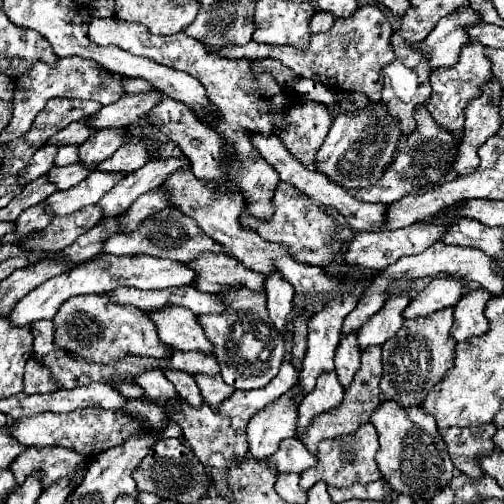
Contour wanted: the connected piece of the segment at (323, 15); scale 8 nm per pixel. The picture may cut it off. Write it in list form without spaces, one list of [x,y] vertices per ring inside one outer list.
[[[317,11],[309,23],[311,33],[321,33],[321,31],[329,31],[333,27],[335,19],[333,15],[329,15],[329,11]]]

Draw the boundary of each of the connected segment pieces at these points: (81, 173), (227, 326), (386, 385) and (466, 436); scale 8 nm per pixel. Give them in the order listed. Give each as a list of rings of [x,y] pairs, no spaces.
[[[73,163],[65,167],[53,167],[49,171],[49,179],[57,185],[57,189],[69,189],[81,183],[95,167],[85,167],[85,163]]]
[[[245,287],[223,291],[223,301],[229,305],[225,315],[201,315],[197,321],[205,329],[205,335],[215,345],[215,357],[221,367],[221,377],[235,389],[261,389],[279,371],[285,359],[283,335],[269,323],[265,295],[249,291]]]
[[[453,307],[431,313],[429,317],[419,317],[415,321],[405,321],[395,337],[387,339],[383,349],[383,379],[379,383],[381,397],[385,401],[395,401],[399,407],[421,405],[421,399],[445,377],[445,371],[453,367],[455,341],[449,331],[453,325]]]
[[[485,423],[477,427],[465,427],[465,429],[451,427],[443,437],[453,465],[473,481],[485,475],[481,471],[481,459],[499,449],[493,443],[495,431],[497,427],[493,423]]]

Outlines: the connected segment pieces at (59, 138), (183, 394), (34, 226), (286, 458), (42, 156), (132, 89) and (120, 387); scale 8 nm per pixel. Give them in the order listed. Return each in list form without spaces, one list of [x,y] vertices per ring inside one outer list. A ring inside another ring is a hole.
[[[79,119],[77,123],[71,123],[69,127],[57,131],[57,135],[53,135],[47,143],[57,143],[57,145],[69,145],[69,143],[83,143],[85,139],[89,139],[89,135],[93,133],[93,127],[85,127],[85,119]]]
[[[163,371],[163,373],[165,373],[167,379],[175,385],[179,397],[181,397],[187,405],[191,405],[191,407],[201,407],[201,405],[203,405],[201,391],[199,391],[199,387],[197,387],[197,383],[195,383],[193,377],[189,377],[189,375],[183,373],[183,371]]]
[[[41,201],[41,203],[37,203],[37,207],[29,207],[29,209],[25,209],[23,215],[19,215],[17,233],[7,235],[1,243],[15,243],[25,233],[31,233],[31,231],[37,231],[37,229],[45,229],[47,223],[51,223],[53,217],[55,215],[49,215],[45,211],[45,201]]]
[[[285,439],[275,455],[269,457],[269,463],[277,473],[303,473],[305,469],[315,467],[317,457],[307,451],[307,447],[297,439]]]
[[[45,143],[45,147],[41,145],[37,149],[37,153],[33,155],[33,159],[29,161],[29,167],[25,167],[25,171],[21,171],[21,183],[29,183],[33,179],[37,179],[39,175],[45,175],[51,167],[53,167],[53,159],[57,155],[59,147],[49,147]]]
[[[125,79],[125,91],[127,93],[145,93],[145,91],[151,91],[153,87],[149,83],[145,83],[143,79]]]
[[[117,383],[117,387],[115,387],[115,389],[117,389],[121,395],[129,397],[129,399],[147,399],[145,391],[143,391],[141,387],[133,385],[133,383]]]

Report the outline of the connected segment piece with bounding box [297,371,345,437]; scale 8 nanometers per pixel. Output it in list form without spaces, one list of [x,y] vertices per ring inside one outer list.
[[[335,371],[321,373],[317,379],[317,387],[313,393],[309,393],[301,403],[299,403],[299,419],[297,419],[297,437],[305,435],[309,423],[325,413],[335,409],[343,401],[343,387],[337,381]]]

